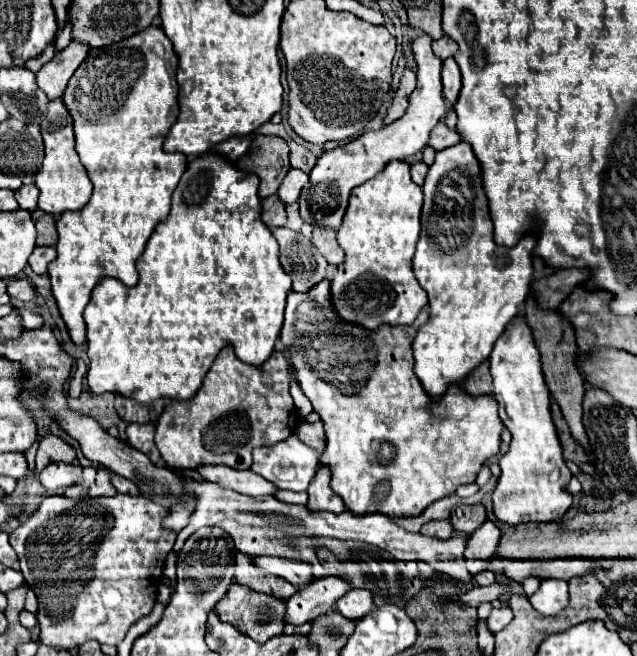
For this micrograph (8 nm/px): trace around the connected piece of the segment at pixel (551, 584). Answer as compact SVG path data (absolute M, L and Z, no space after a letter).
M564 579L541 581L539 591L533 593L529 601L541 614L559 614L569 603L568 582Z

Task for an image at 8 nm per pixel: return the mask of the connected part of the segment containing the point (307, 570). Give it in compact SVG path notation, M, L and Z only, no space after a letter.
M253 557L251 561L261 567L263 575L287 579L291 585L307 585L313 581L311 565L303 561L289 561L279 557Z

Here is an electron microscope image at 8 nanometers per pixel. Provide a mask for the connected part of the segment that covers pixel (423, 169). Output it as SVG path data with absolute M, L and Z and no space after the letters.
M423 161L411 163L411 179L413 179L417 185L423 185L423 179L425 179L427 171L429 171L429 167L427 167Z

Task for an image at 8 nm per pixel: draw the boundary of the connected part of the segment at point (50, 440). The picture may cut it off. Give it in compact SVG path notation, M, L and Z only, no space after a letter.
M47 435L39 441L39 449L37 449L37 467L35 471L43 471L43 467L47 467L47 463L75 463L75 449L71 445L67 445L63 439L55 437L55 435Z

